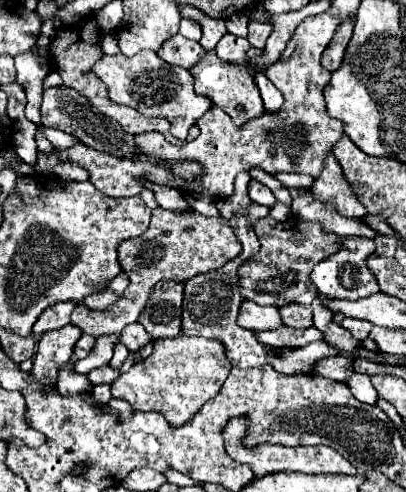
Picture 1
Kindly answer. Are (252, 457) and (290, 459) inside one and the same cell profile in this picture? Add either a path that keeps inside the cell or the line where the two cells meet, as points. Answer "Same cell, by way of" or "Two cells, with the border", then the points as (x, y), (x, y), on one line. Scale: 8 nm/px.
Same cell, by way of (275, 464)

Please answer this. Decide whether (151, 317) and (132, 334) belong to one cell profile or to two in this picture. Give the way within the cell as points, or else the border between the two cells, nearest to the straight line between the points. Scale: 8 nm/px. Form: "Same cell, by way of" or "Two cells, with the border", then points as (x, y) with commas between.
Two cells, with the border (138, 321), (146, 329), (146, 332), (150, 334), (150, 336), (153, 338), (153, 341)

